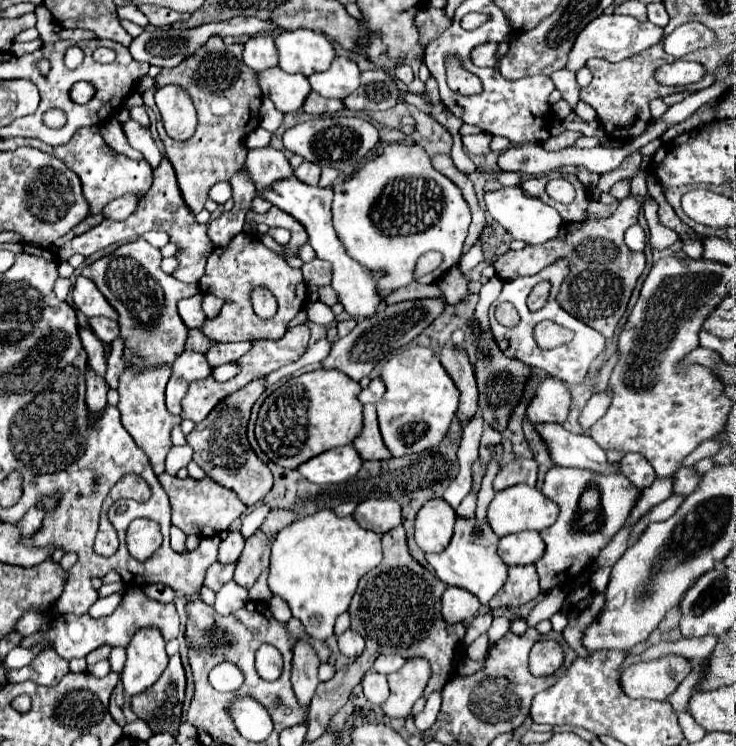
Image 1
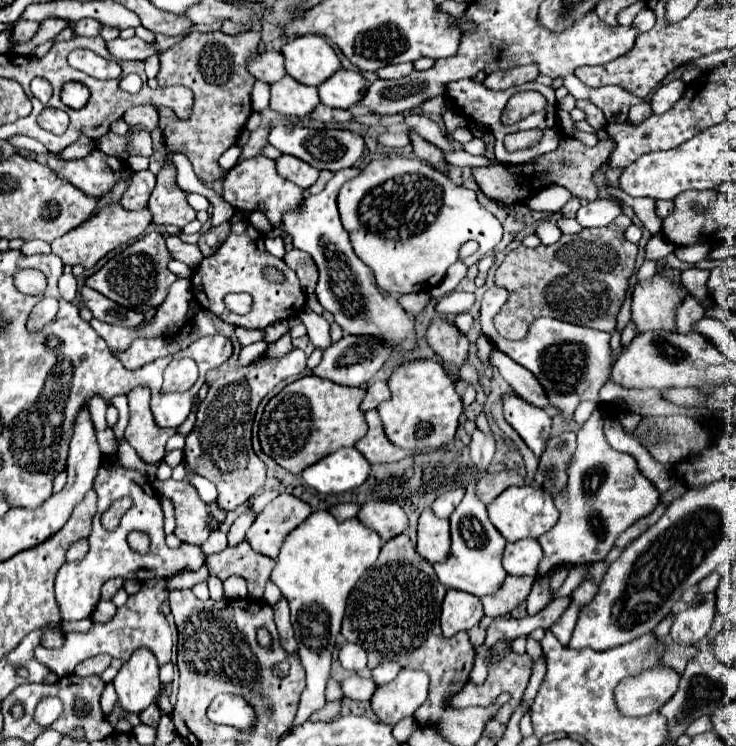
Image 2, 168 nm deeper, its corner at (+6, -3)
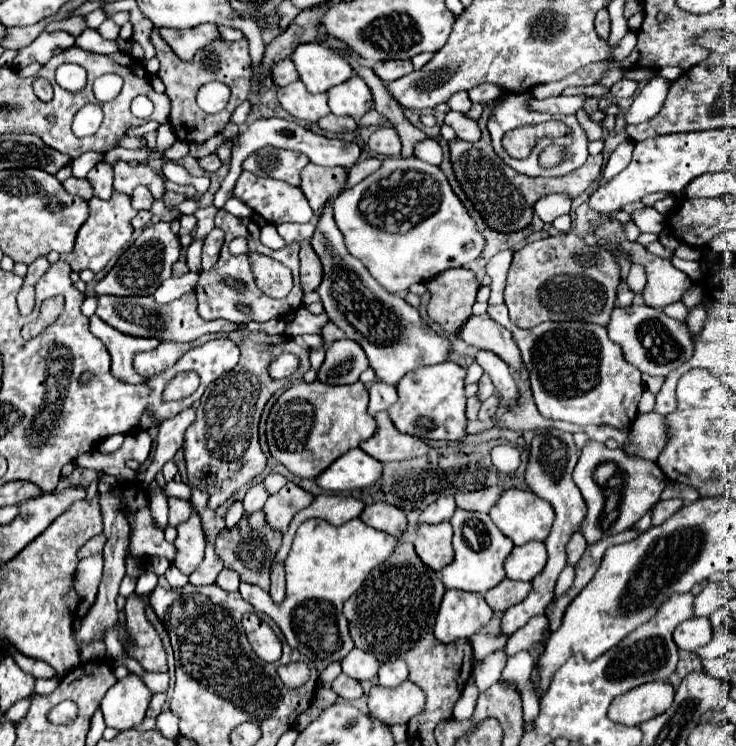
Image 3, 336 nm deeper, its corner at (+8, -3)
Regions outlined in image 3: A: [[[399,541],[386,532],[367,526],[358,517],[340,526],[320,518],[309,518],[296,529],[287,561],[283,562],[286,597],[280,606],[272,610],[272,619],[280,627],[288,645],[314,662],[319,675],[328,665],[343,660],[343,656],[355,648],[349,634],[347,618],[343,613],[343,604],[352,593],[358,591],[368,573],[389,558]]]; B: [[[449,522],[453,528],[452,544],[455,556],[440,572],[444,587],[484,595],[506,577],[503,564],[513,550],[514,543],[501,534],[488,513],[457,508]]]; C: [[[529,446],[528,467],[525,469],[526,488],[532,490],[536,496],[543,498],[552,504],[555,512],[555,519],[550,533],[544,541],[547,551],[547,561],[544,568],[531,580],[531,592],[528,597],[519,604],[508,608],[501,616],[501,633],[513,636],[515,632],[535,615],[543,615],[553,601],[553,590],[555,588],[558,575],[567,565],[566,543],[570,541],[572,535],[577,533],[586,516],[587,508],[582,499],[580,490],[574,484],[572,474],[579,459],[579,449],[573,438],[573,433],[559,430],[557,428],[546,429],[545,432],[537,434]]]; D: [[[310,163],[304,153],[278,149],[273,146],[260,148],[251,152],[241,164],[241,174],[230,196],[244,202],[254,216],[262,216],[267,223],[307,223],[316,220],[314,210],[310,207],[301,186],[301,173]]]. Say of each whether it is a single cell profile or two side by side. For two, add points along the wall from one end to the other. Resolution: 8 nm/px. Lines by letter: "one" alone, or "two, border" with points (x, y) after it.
A: one
B: one
C: one
D: two, border (241, 169), (252, 171), (258, 175), (282, 179), (299, 187)

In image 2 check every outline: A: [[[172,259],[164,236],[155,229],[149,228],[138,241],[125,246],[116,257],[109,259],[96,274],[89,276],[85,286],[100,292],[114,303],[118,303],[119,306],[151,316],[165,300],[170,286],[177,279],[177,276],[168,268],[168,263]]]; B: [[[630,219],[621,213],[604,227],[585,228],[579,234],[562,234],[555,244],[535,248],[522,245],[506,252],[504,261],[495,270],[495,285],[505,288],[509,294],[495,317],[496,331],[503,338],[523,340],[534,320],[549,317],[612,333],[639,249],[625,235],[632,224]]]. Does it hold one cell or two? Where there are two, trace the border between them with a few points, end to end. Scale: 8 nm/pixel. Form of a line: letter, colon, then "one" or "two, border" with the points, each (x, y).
A: one
B: one

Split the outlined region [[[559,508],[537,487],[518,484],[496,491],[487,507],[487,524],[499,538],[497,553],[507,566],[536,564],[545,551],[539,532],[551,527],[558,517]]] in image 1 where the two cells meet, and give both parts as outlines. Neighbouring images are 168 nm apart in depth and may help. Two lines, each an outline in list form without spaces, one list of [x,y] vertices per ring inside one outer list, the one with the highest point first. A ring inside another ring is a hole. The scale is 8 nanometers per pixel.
[[[518,484],[495,492],[494,498],[487,507],[487,524],[492,528],[492,532],[498,535],[498,538],[527,530],[540,532],[552,526],[558,517],[558,512],[558,505],[545,497],[536,486]]]
[[[533,530],[503,535],[497,544],[497,553],[507,566],[536,564],[544,551],[544,541]]]

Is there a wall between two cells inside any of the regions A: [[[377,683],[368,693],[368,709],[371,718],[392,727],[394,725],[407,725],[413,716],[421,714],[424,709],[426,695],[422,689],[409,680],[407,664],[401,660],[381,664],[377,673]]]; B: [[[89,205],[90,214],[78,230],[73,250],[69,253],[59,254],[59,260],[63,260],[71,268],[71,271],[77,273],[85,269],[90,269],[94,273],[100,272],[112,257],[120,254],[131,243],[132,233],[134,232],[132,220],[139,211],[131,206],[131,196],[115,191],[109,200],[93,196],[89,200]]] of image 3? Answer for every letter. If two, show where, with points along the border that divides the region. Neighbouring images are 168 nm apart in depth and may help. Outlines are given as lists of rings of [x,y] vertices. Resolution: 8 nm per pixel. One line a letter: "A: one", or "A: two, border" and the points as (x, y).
A: two, border (408, 679), (404, 679), (400, 683), (389, 687), (379, 682), (377, 683)
B: one

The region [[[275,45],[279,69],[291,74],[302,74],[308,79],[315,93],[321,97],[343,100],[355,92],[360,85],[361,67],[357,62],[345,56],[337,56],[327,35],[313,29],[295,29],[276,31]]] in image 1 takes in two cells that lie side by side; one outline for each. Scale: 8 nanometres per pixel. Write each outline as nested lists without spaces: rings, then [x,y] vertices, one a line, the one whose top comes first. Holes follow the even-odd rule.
[[[313,29],[276,31],[275,45],[279,69],[305,77],[328,69],[336,55],[327,35]]]
[[[335,56],[328,69],[314,73],[307,79],[313,91],[321,97],[343,100],[359,88],[361,70],[356,61],[345,56]]]

